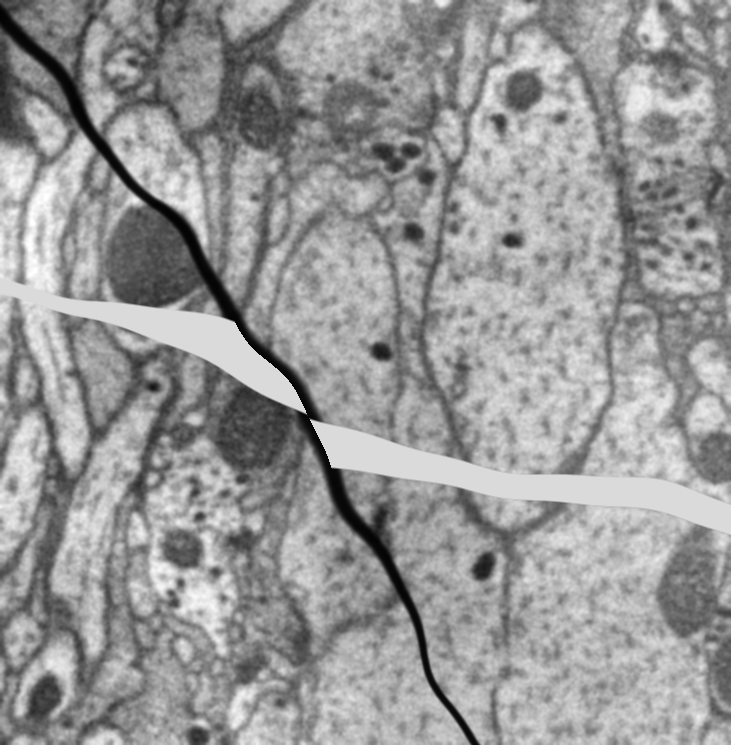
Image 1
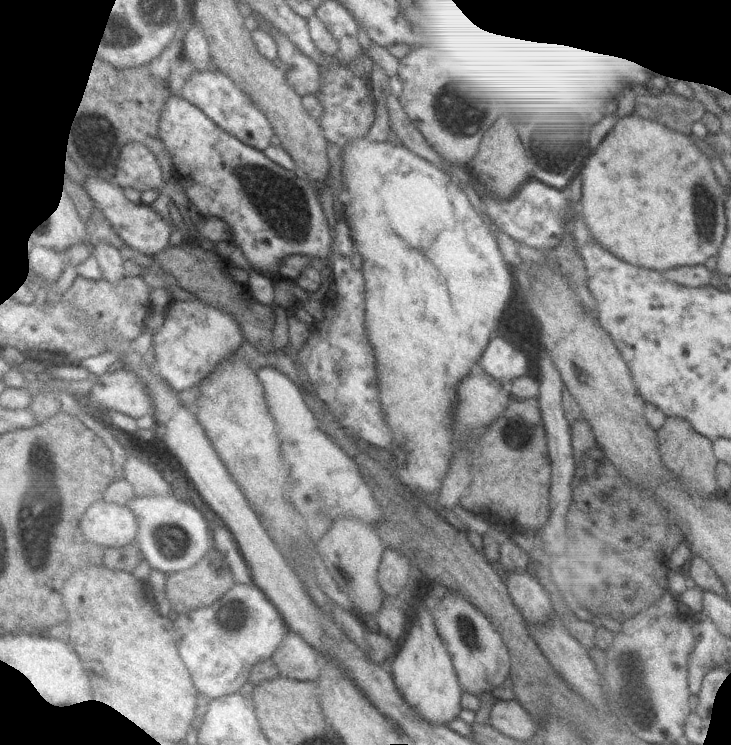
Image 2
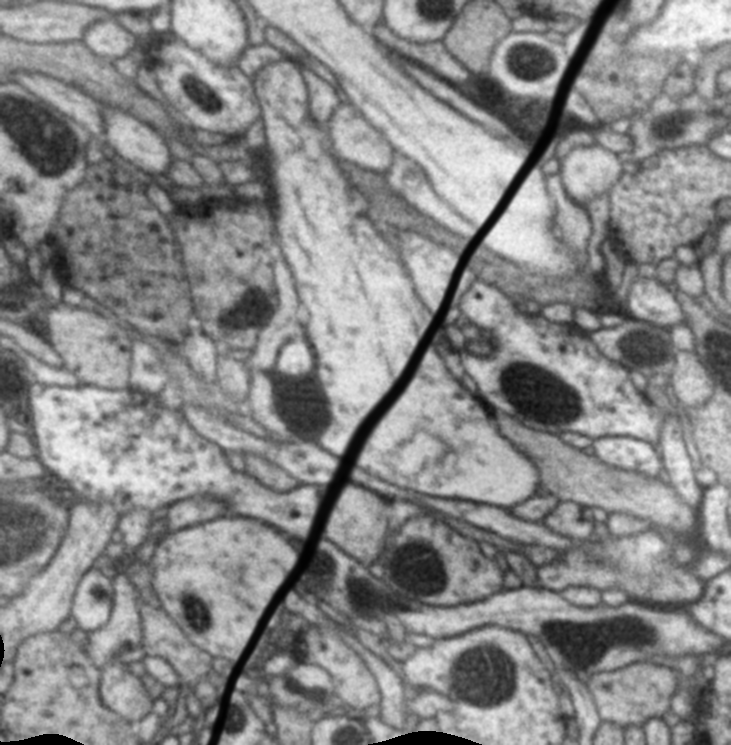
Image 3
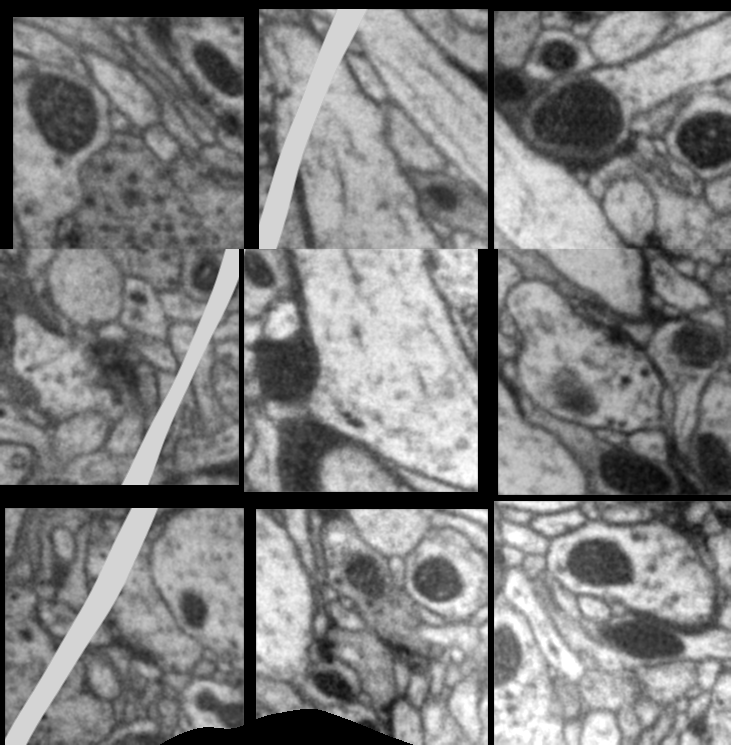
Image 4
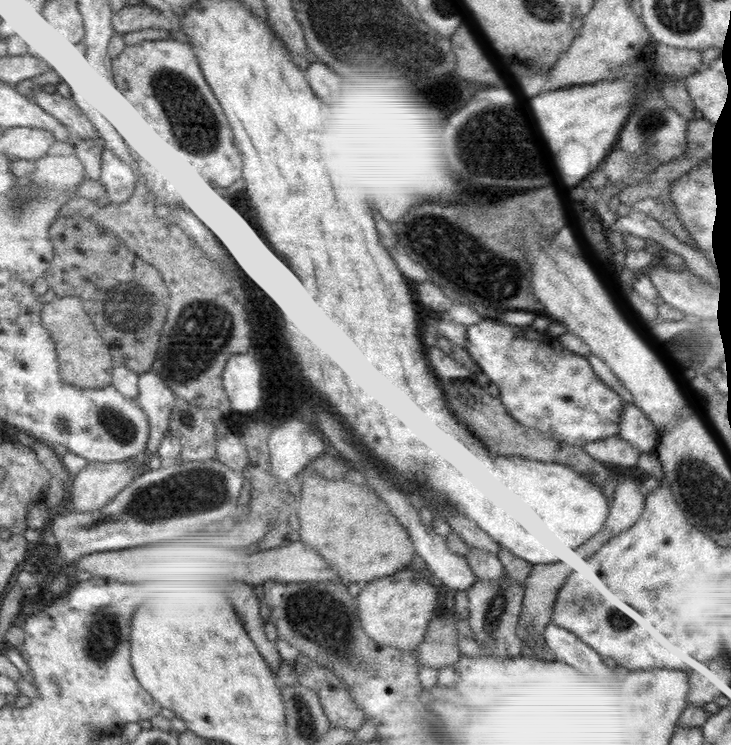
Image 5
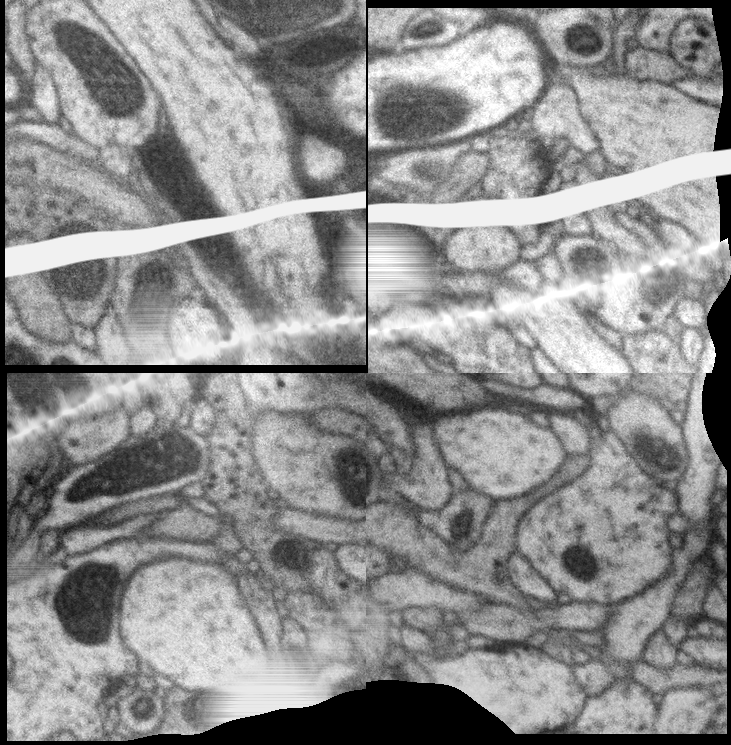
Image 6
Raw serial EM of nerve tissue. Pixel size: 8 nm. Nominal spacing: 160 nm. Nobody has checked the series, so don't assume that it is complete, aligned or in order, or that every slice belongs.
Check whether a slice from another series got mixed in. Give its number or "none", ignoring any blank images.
1

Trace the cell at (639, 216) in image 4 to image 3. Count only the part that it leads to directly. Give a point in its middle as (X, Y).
(589, 170)

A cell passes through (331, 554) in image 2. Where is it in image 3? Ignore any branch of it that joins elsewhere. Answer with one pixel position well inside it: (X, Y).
(353, 140)

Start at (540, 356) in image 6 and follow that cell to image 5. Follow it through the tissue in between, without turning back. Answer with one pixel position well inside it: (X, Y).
(634, 427)

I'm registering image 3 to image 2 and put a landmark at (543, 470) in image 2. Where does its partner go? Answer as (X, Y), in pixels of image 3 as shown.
(210, 284)

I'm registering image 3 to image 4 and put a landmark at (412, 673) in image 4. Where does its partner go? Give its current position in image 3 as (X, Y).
(395, 670)

